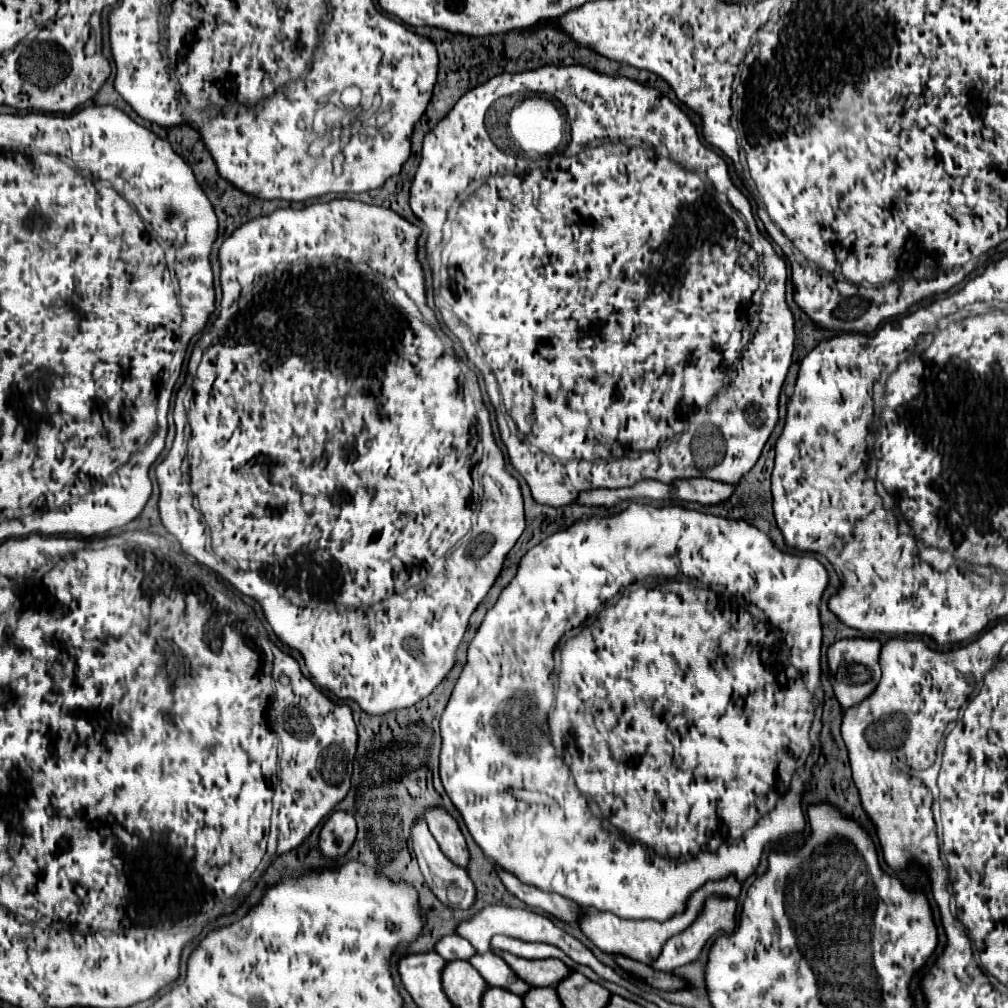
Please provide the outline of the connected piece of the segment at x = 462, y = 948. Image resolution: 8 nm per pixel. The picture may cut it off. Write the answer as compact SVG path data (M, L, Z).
M450 934L450 936L442 936L434 950L444 958L444 960L468 960L476 954L476 950L472 948L472 944L462 938L462 936L456 936L456 934Z

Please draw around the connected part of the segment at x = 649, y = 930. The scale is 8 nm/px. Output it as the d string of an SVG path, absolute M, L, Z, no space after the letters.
M730 874L726 878L720 880L712 880L706 882L700 890L696 890L688 902L686 902L686 910L672 916L668 922L656 922L656 920L620 920L610 912L600 912L596 908L582 908L580 906L580 918L578 918L578 928L584 932L584 936L588 936L602 952L606 954L624 954L630 956L634 960L640 960L644 964L650 964L652 958L658 958L664 942L680 932L686 930L686 926L692 924L692 918L696 918L696 914L700 912L700 904L704 904L704 898L708 898L708 894L732 894L732 898L736 898L740 894L740 882Z

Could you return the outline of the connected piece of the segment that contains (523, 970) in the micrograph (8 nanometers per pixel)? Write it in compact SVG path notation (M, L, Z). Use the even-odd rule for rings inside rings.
M492 950L492 952L500 954L500 958L508 962L514 974L522 978L524 982L528 982L530 986L554 986L556 982L560 982L560 978L564 978L564 974L570 974L570 968L560 960L552 960L552 958L526 960L526 958L518 958L502 950Z

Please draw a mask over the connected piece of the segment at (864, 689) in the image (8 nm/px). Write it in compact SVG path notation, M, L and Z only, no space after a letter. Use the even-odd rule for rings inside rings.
M854 638L854 640L838 640L828 648L826 656L828 656L830 676L836 676L834 696L840 702L842 710L860 704L876 688L876 682L880 680L880 666L878 666L880 646L882 644L878 640Z

